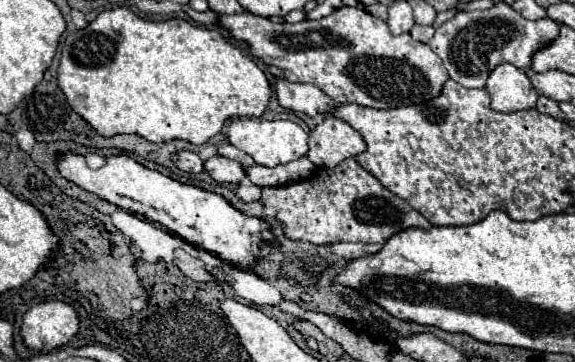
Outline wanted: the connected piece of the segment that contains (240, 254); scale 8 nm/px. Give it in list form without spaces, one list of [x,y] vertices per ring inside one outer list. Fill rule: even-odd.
[[[68,152],[66,156],[60,156],[58,168],[62,176],[72,180],[80,188],[90,190],[124,210],[140,212],[142,216],[156,220],[168,232],[178,234],[182,240],[194,244],[196,248],[212,252],[222,260],[230,262],[232,266],[244,270],[248,270],[250,264],[254,264],[258,256],[258,242],[274,238],[266,222],[262,222],[260,218],[244,216],[240,210],[232,208],[220,194],[206,192],[190,184],[180,184],[160,174],[158,170],[150,170],[134,162],[128,156],[110,156],[106,166],[102,166],[100,170],[90,170],[86,166],[84,156],[76,156]]]

